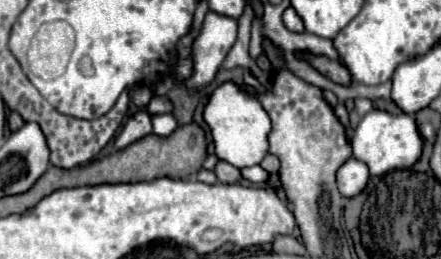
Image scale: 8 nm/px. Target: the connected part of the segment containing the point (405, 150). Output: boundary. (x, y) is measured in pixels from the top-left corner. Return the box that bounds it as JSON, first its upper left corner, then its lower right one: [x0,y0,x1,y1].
[353,110,423,176]

